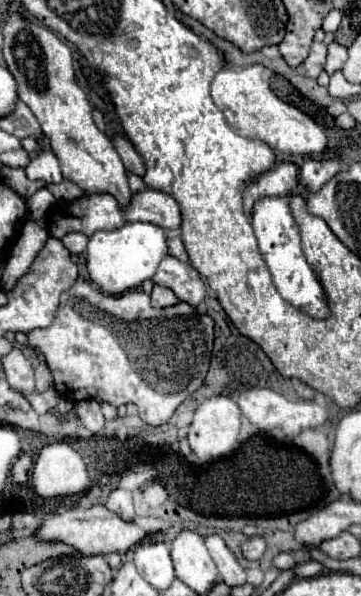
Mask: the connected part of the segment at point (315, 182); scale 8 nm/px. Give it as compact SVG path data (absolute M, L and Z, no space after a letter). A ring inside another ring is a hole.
M308 159L302 165L300 181L310 191L318 191L326 181L330 181L340 171L342 161L340 159Z

